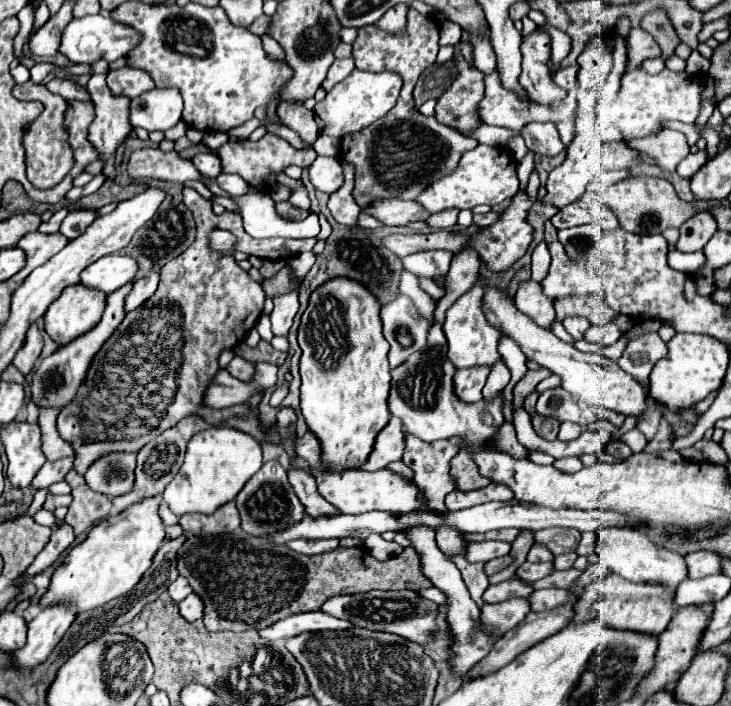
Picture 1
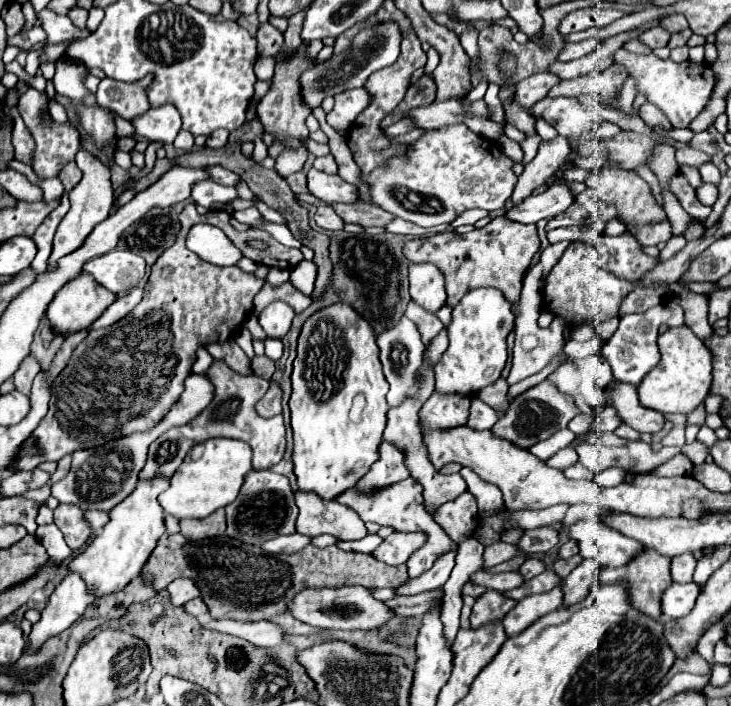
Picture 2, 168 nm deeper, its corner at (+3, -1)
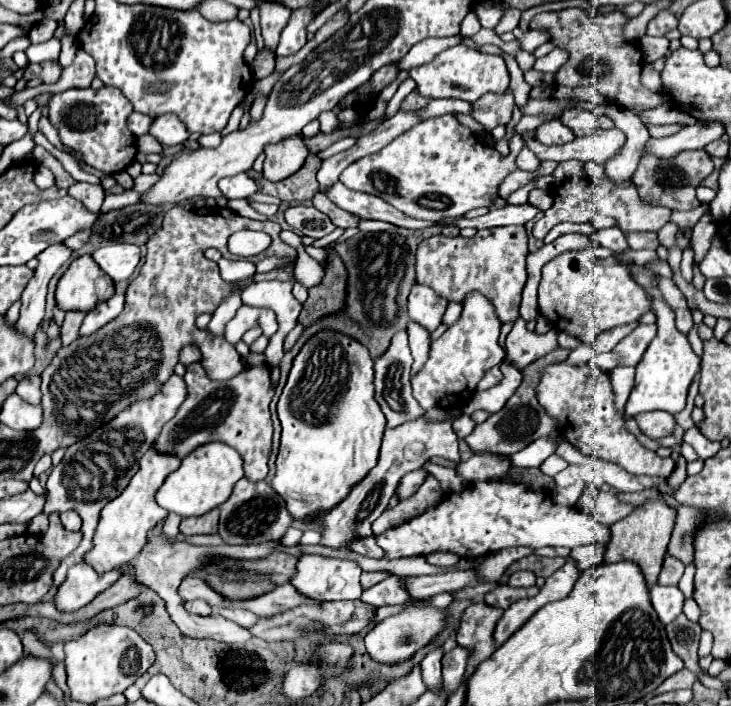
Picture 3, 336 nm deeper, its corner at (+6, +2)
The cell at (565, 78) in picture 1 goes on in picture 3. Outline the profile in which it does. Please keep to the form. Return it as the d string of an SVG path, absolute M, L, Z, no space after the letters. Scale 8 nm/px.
M512 90L502 92L496 96L496 92L488 92L480 96L480 100L474 102L472 118L476 118L480 124L484 124L486 132L490 132L498 124L508 124L514 112L514 94Z

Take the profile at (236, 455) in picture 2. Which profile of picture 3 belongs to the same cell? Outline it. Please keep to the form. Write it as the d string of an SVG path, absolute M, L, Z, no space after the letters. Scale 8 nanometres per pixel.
M208 442L190 452L178 470L168 474L160 490L156 492L156 502L168 512L180 514L182 518L200 516L212 508L226 502L234 490L234 484L244 476L240 454L224 442Z

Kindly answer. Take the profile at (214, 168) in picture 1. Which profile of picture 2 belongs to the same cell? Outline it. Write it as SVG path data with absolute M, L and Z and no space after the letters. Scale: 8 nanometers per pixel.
M219 165L211 167L211 177L219 185L229 185L229 187L237 187L241 183L241 177L237 173L233 173L233 171L225 169L225 167L219 167Z

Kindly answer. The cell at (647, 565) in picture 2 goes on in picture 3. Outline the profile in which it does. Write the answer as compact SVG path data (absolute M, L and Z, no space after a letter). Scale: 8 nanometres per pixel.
M662 498L650 500L648 504L636 508L628 518L610 526L612 538L610 538L610 544L608 544L606 554L604 554L604 564L620 562L620 560L634 562L642 570L642 574L646 578L646 586L648 588L656 586L664 556L666 556L668 540L670 540L670 534L672 534L672 528L674 528L674 518L676 518L674 510L668 508Z

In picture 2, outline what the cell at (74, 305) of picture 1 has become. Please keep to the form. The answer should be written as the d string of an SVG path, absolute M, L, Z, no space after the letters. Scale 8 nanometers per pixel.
M81 271L81 275L77 275L75 279L71 279L69 283L63 285L63 289L59 289L55 293L55 299L49 303L47 307L47 319L51 321L51 327L61 333L61 335L69 335L81 329L91 327L91 323L117 299L115 293L107 291L103 285L95 283L93 275Z

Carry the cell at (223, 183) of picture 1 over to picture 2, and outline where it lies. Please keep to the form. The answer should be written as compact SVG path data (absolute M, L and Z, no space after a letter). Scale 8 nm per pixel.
M211 181L211 183L197 183L195 185L195 191L191 195L191 199L195 201L195 205L201 205L205 209L211 209L211 205L215 205L215 203L233 201L237 197L239 195L235 189L223 187L219 183L215 183L215 181Z

